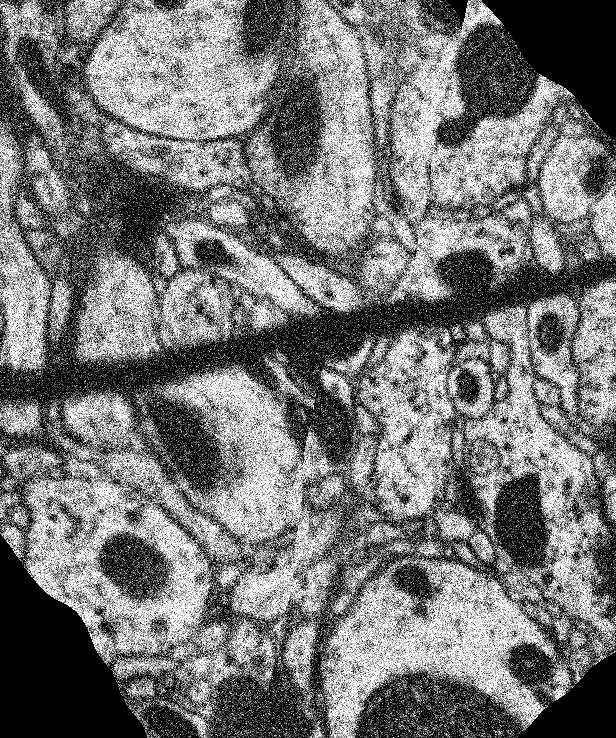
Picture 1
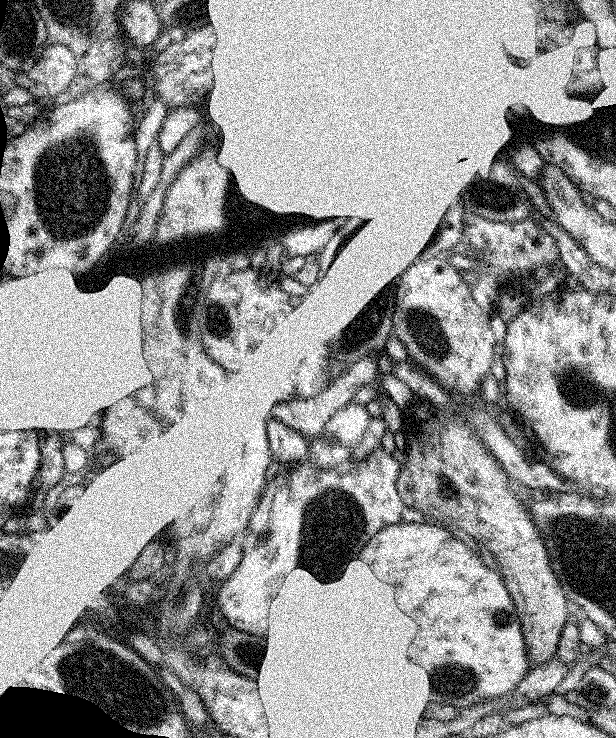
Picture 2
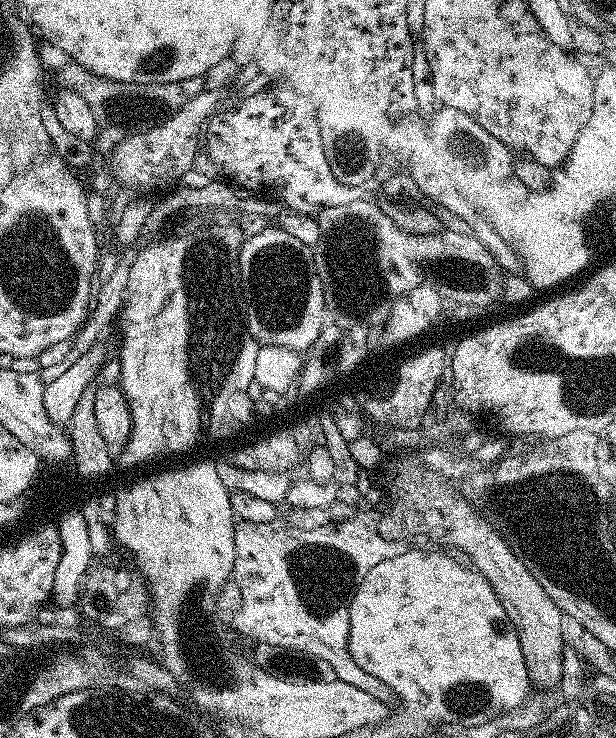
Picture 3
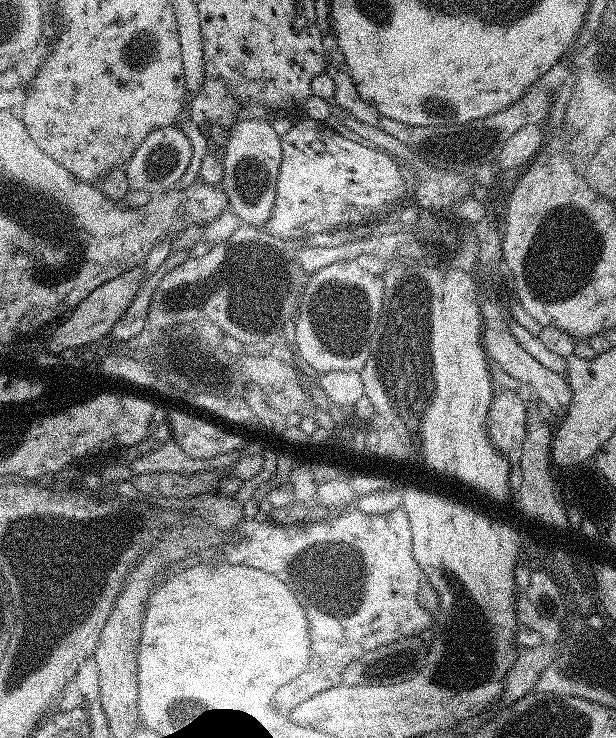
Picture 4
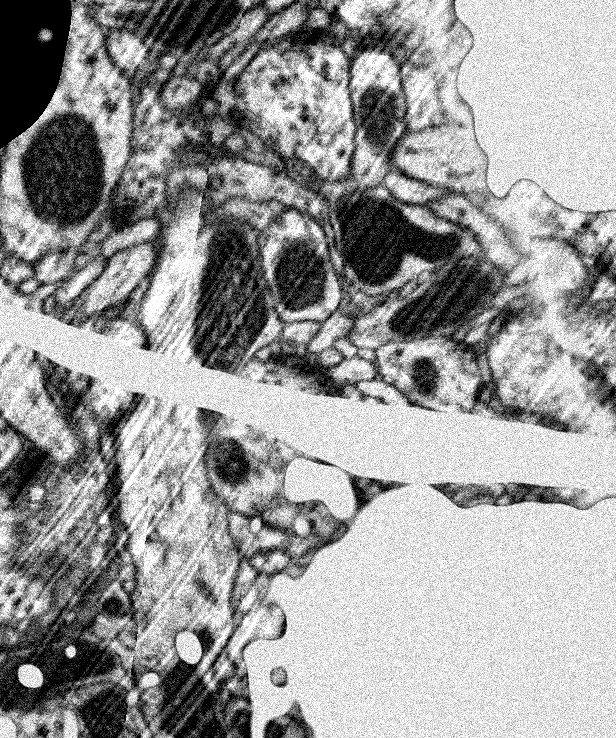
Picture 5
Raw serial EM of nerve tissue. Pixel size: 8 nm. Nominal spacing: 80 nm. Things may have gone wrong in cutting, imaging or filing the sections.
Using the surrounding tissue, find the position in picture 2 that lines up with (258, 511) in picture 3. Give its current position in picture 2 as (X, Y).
(291, 450)

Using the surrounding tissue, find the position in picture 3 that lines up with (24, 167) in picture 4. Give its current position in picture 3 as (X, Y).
(610, 133)

